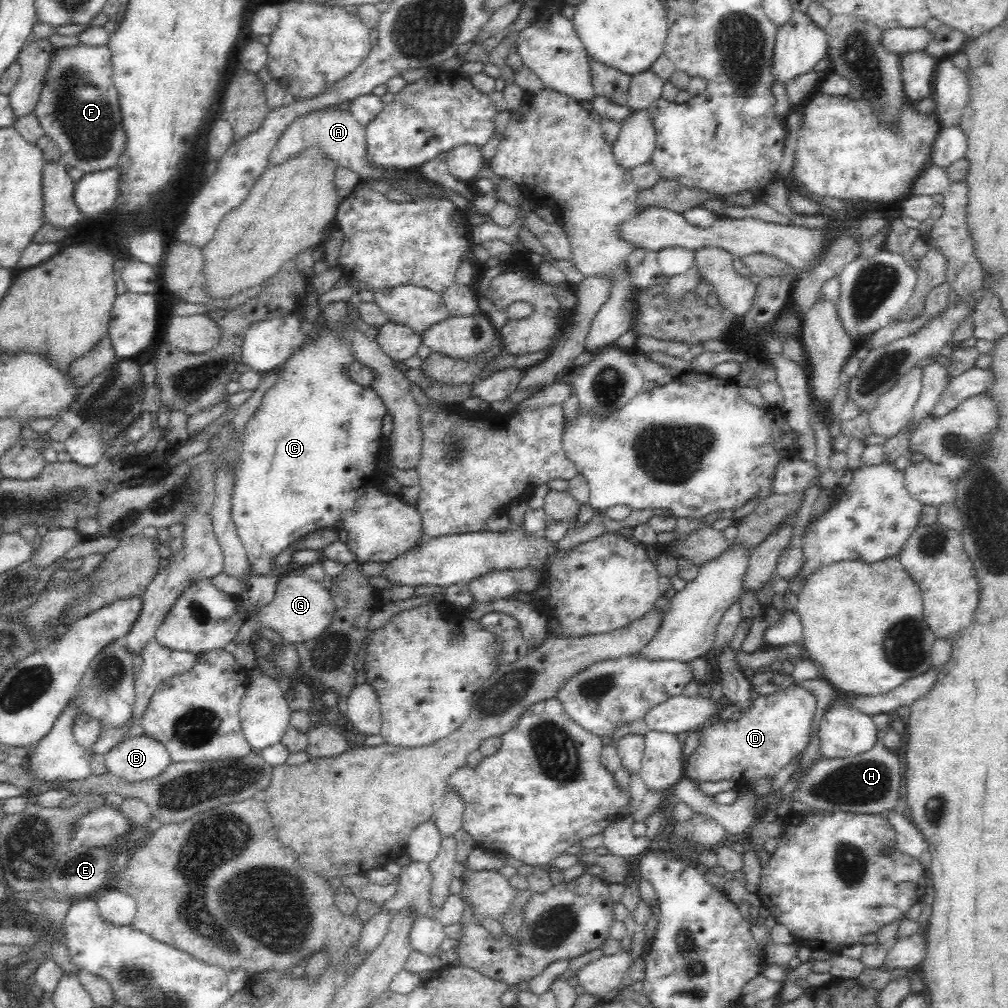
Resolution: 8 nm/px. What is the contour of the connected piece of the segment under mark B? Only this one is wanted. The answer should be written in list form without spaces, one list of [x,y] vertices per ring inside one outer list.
[[[145,734],[137,737],[127,736],[104,755],[106,773],[128,782],[157,777],[170,764],[168,750]]]

